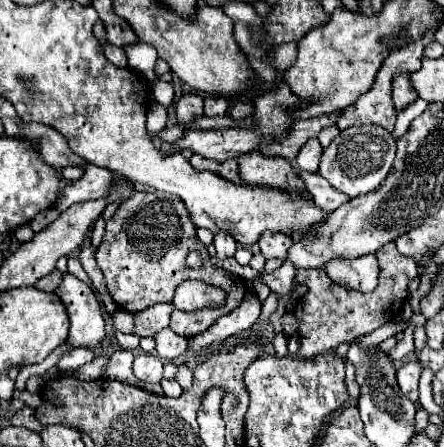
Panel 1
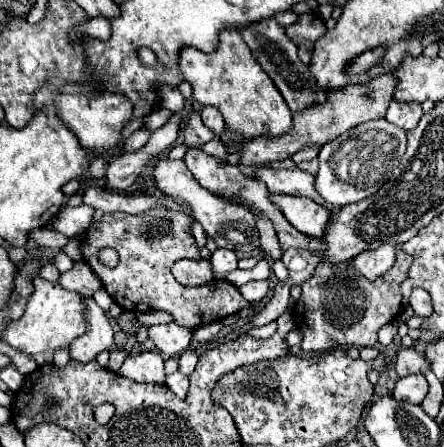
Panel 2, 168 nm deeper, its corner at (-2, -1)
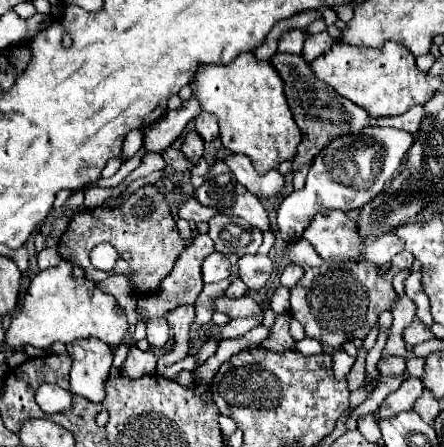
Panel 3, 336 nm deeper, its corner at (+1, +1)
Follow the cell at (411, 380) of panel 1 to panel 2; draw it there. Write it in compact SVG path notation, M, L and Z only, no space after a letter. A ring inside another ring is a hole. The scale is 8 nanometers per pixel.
M422 374L400 378L392 390L392 396L396 396L396 400L404 400L410 404L420 404L426 394L428 394L428 382Z

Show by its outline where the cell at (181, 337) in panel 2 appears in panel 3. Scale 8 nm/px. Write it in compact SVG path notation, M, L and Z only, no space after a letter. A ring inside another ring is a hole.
M161 316L161 318L151 318L147 322L147 340L153 348L163 348L165 342L171 338L169 334L169 324L167 320Z

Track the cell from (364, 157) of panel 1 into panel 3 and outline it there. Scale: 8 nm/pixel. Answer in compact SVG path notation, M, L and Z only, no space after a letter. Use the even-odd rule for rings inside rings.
M381 126L367 128L357 136L335 138L317 154L317 158L313 158L305 188L299 192L295 190L283 200L277 212L277 226L283 242L291 244L293 240L299 240L315 214L325 214L331 210L349 212L365 206L365 202L375 198L383 190L385 182L395 174L403 154L413 142L415 134Z

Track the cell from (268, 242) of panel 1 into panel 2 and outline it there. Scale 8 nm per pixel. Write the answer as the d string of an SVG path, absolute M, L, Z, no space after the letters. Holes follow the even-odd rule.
M252 210L256 216L256 224L258 224L258 232L260 232L260 248L266 256L270 256L272 260L278 260L282 256L282 248L278 244L276 232L272 228L272 222L268 218L264 218L260 212Z

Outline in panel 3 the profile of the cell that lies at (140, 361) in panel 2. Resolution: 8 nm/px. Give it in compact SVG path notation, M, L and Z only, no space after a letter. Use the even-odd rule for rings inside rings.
M137 346L129 348L129 356L121 368L121 374L127 378L141 378L153 374L157 366L157 356L153 352L143 352Z

